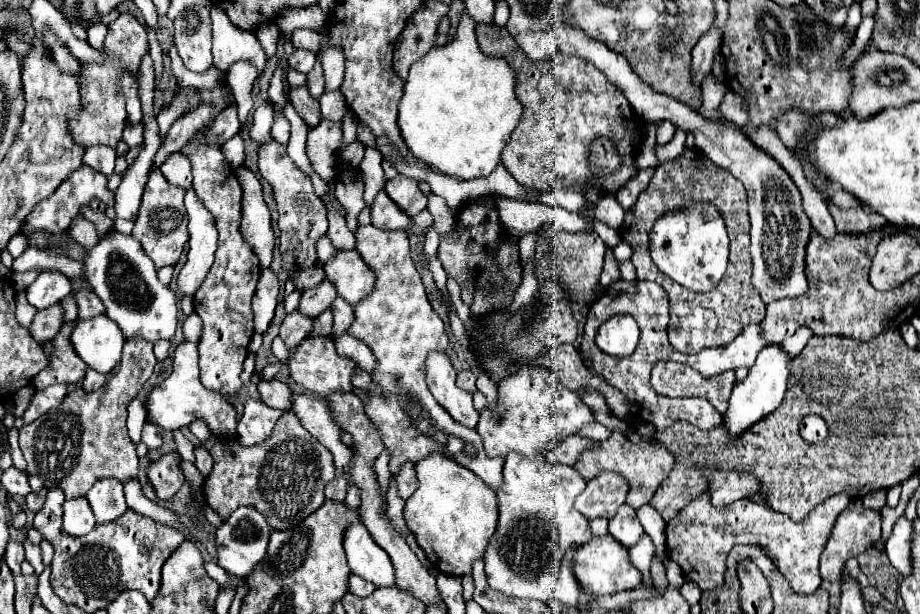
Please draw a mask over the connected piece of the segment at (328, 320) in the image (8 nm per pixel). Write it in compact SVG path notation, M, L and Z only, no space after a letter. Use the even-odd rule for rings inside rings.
M327 308L323 314L317 316L315 328L313 328L311 336L317 336L317 334L323 334L325 336L325 334L329 334L331 332L331 324L333 324L333 310Z

